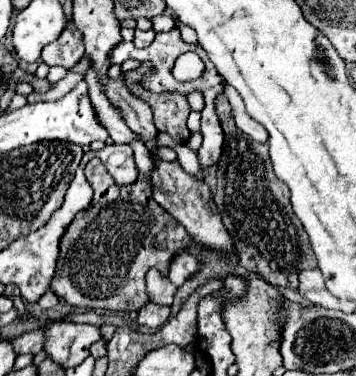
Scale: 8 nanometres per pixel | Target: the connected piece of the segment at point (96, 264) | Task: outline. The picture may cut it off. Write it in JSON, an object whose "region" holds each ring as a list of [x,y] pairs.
{"region":[[[90,159],[84,175],[94,189],[94,201],[74,217],[60,241],[52,291],[80,309],[140,311],[150,301],[146,293],[148,269],[156,267],[168,277],[170,261],[194,243],[186,229],[152,199],[148,179],[138,177],[132,185],[116,185],[100,159]]]}

